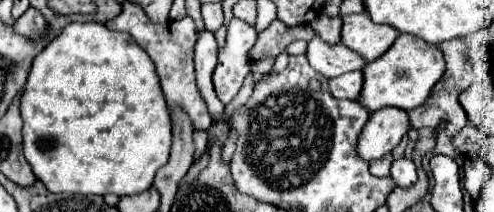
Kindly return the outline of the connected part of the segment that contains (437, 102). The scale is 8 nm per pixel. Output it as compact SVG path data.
M453 39L453 41L445 41L445 43L439 43L437 45L441 51L443 51L443 57L445 57L445 63L447 63L447 69L443 73L443 77L435 83L435 87L431 89L431 95L427 97L427 101L421 105L421 107L415 107L413 111L409 111L409 123L411 127L415 129L421 129L425 125L429 125L431 129L437 129L437 125L445 125L441 131L439 131L439 137L437 137L437 147L435 151L431 151L429 155L423 157L423 169L429 173L429 159L433 155L449 155L453 159L457 159L459 167L463 165L461 161L461 153L455 151L455 147L451 145L451 137L461 131L461 127L465 127L467 123L467 115L459 103L459 95L461 91L465 91L465 87L469 87L473 83L473 69L471 69L471 63L467 59L469 55L469 45L465 39Z

